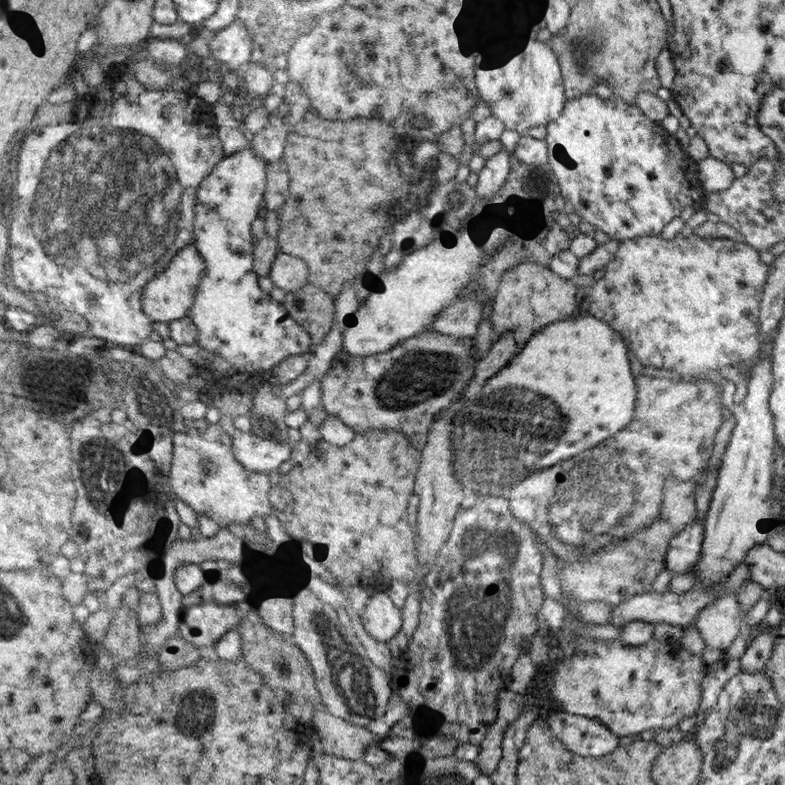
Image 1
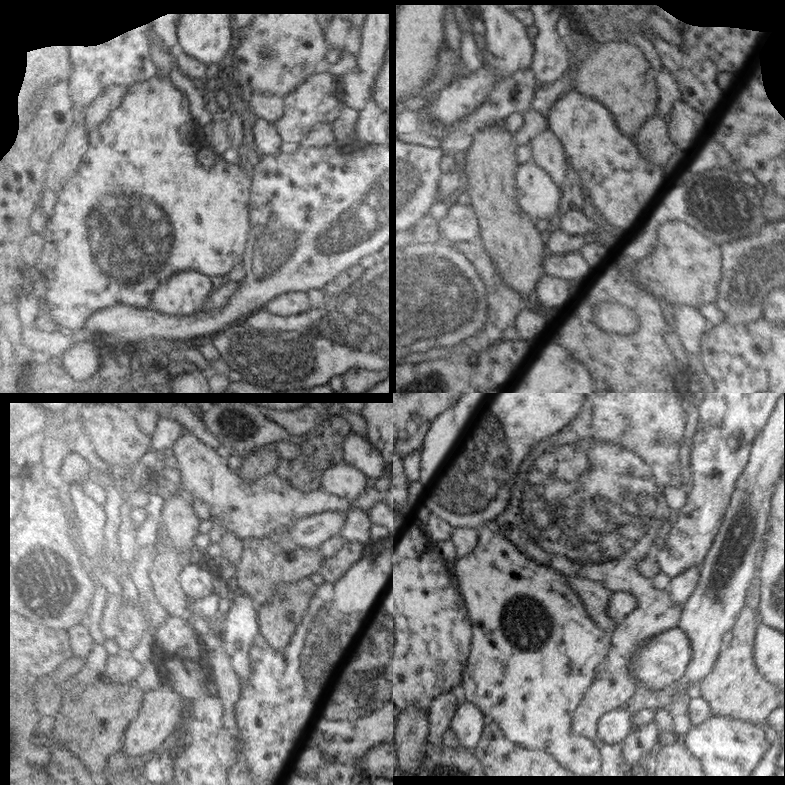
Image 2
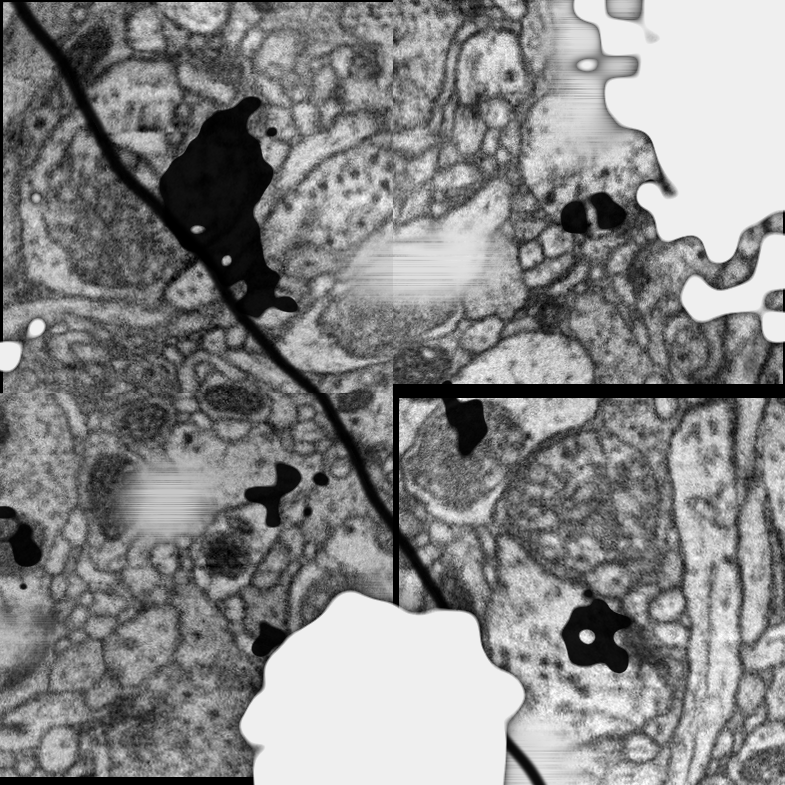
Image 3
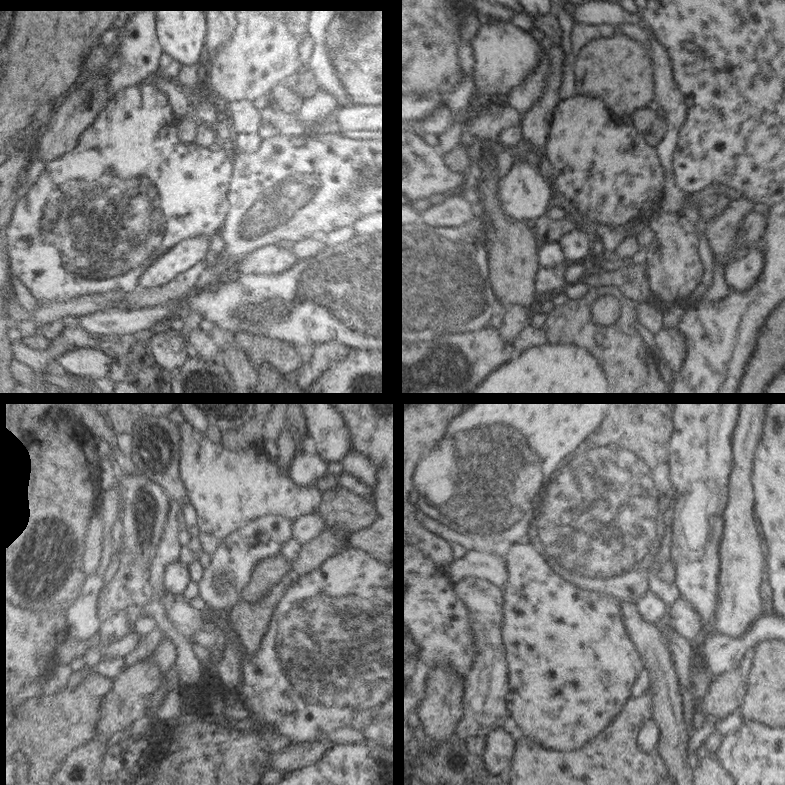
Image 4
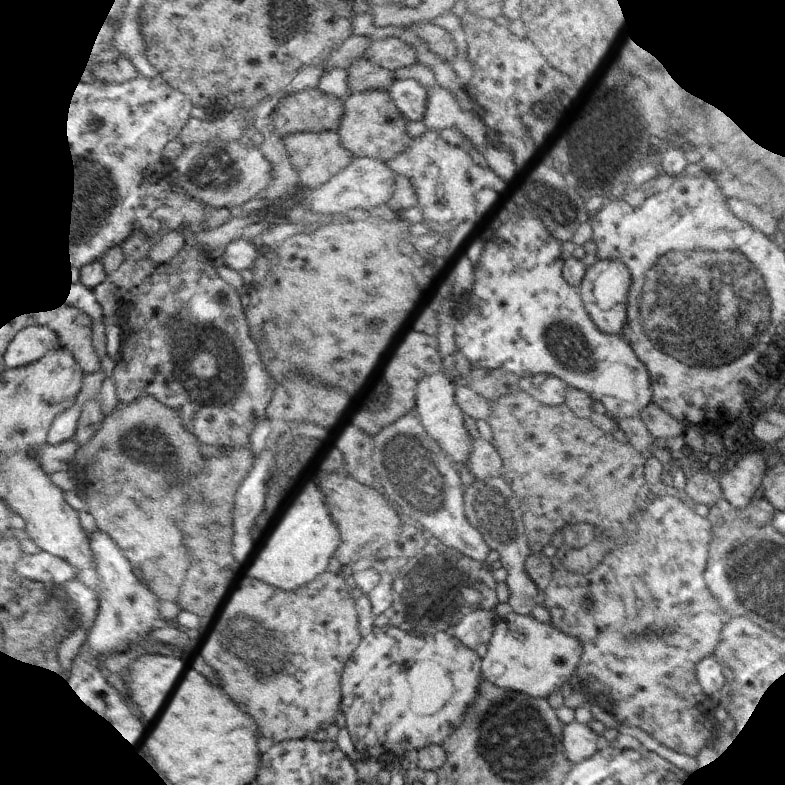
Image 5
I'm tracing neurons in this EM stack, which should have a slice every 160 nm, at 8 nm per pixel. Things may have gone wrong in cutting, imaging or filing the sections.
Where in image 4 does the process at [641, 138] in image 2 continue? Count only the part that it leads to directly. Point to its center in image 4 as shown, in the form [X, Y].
[652, 127]

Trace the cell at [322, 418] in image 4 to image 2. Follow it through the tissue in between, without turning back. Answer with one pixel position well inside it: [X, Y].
[359, 453]

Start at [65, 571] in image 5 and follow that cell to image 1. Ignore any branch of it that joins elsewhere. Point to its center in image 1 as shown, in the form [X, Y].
[772, 570]

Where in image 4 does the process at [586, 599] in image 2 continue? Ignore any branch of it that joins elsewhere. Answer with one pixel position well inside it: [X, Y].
[663, 677]

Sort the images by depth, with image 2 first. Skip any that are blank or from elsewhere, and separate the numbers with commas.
2, 4, 3, 1, 5

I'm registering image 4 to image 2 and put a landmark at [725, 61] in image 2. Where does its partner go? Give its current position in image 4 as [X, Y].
[719, 57]

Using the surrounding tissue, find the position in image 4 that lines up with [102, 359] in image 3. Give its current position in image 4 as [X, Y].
[92, 350]

